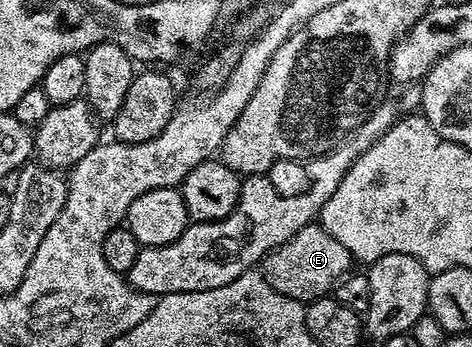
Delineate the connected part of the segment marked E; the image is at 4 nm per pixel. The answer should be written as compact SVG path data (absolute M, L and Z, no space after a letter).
M313 223L302 227L286 243L270 251L262 262L264 281L282 295L307 303L317 297L327 297L343 277L353 272L354 258L334 235L330 235L323 225Z

